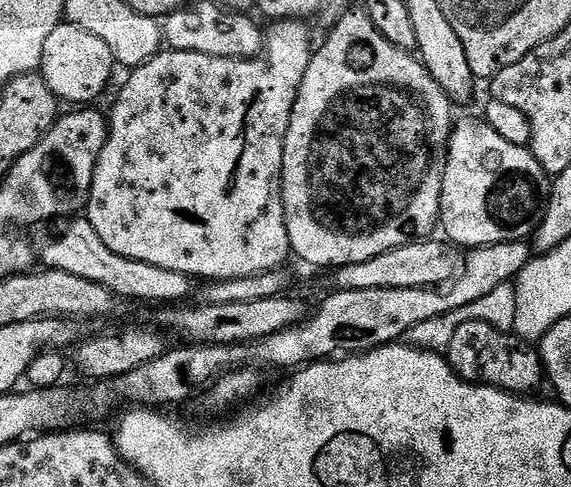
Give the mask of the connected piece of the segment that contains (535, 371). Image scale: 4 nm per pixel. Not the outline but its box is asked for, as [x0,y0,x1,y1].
[445,320,545,395]

